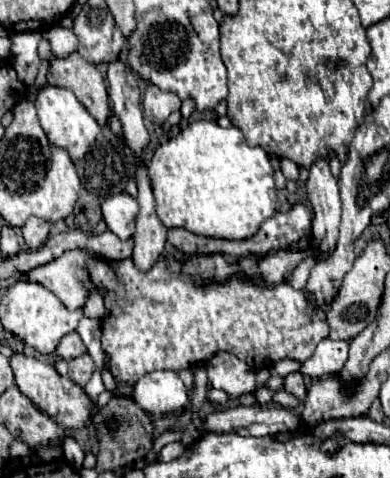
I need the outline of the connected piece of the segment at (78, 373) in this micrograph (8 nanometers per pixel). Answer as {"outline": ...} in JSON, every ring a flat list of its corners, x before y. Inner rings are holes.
{"outline":[[83,354,83,356,69,360,69,378,75,384,79,384,81,388,89,382,93,372,95,372,95,364,93,364,93,358,89,354]]}

